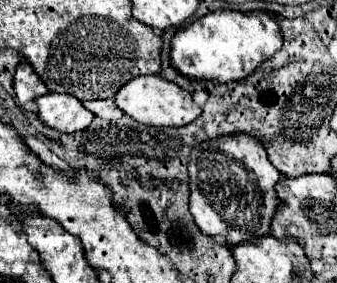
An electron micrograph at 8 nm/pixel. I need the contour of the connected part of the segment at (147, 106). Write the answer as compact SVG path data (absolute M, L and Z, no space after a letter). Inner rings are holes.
M159 75L135 77L125 83L115 95L115 105L135 121L155 127L183 127L201 115L201 107L193 103L191 93Z

